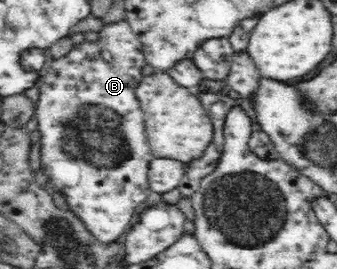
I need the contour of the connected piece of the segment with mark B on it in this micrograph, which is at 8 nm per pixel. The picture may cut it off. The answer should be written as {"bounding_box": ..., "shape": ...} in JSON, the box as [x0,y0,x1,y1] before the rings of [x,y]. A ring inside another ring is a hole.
{"bounding_box":[35,20,155,242],"shape":[[[125,20],[103,27],[99,37],[95,43],[85,41],[75,45],[64,57],[53,59],[50,71],[43,77],[44,85],[38,89],[40,99],[35,115],[41,134],[41,168],[54,188],[63,191],[70,209],[83,219],[90,231],[103,242],[113,242],[129,228],[137,208],[153,191],[148,176],[155,156],[147,140],[144,113],[135,94],[135,87],[143,78],[141,70],[147,63],[140,39]],[[81,80],[85,80],[85,90],[79,90]]]}

